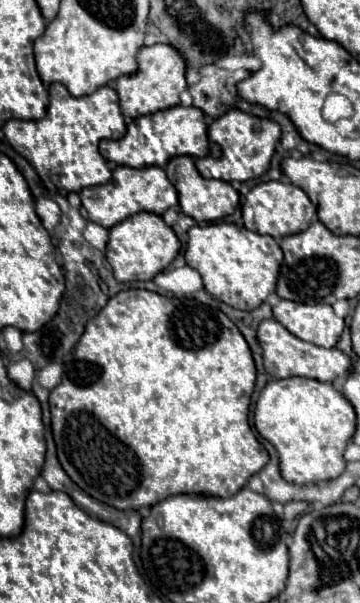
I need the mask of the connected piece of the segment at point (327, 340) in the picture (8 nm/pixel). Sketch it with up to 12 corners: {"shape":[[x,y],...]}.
{"shape":[[279,300],[273,318],[293,336],[333,348],[343,318],[329,304]]}

